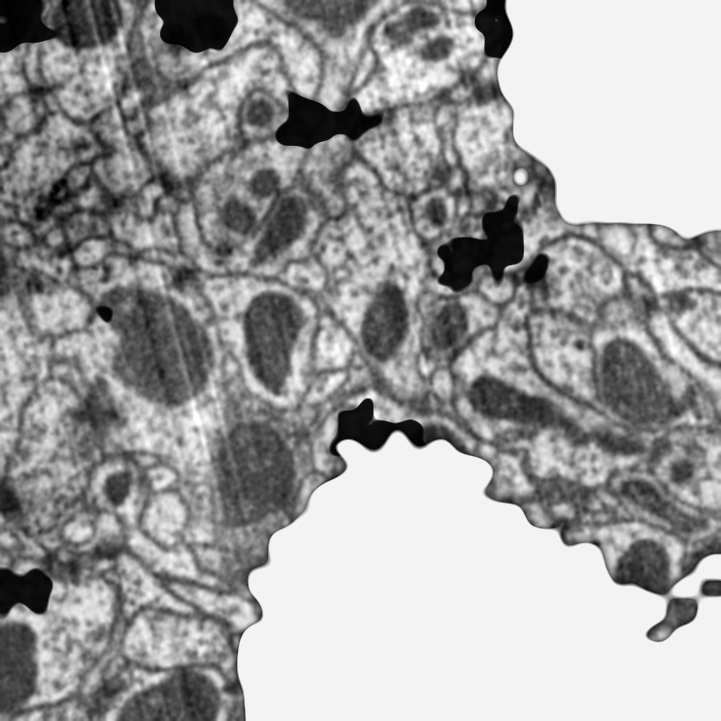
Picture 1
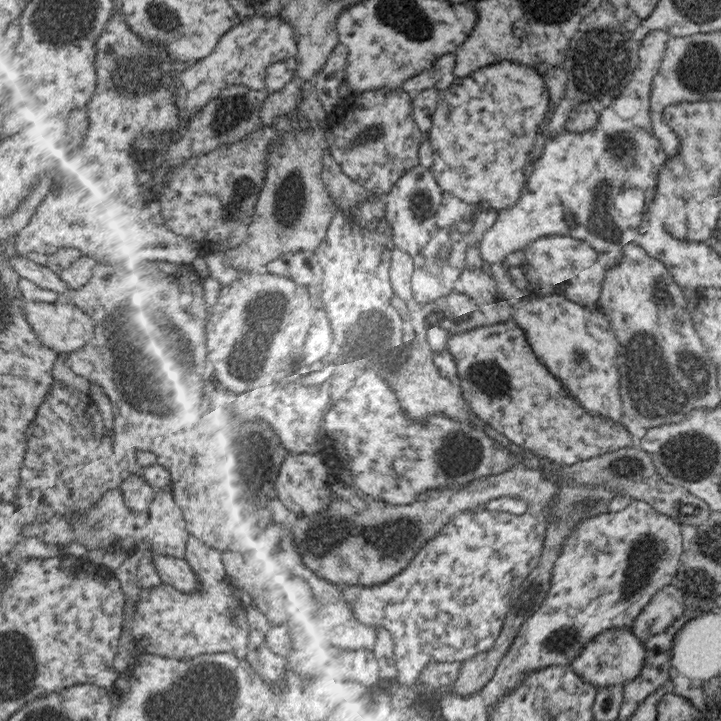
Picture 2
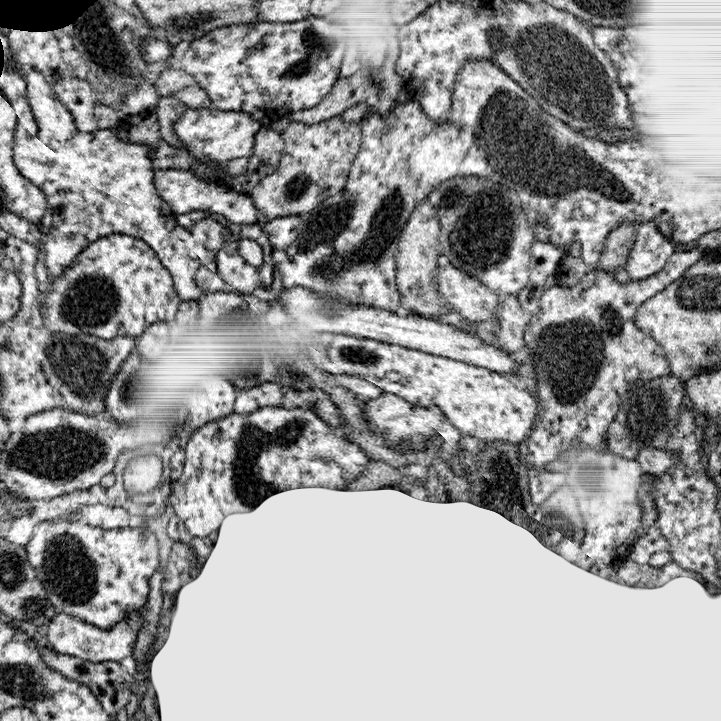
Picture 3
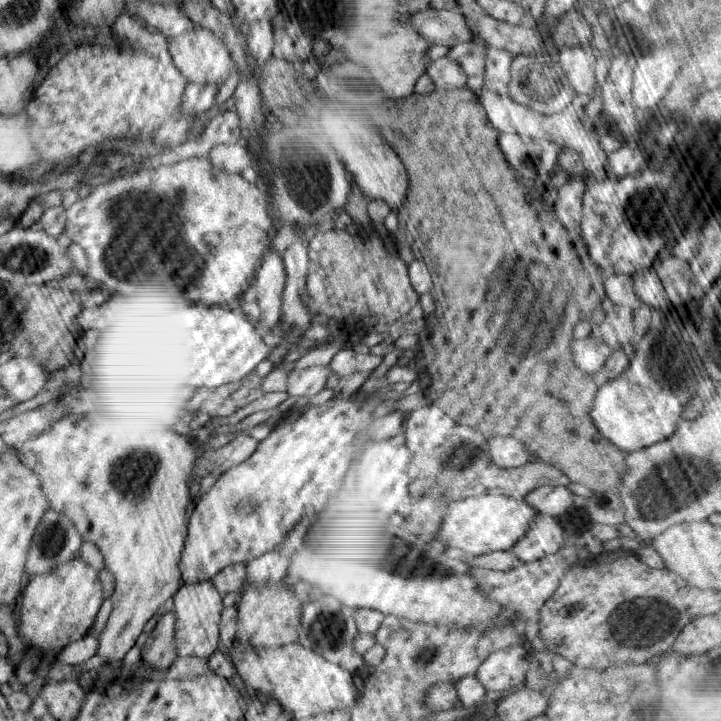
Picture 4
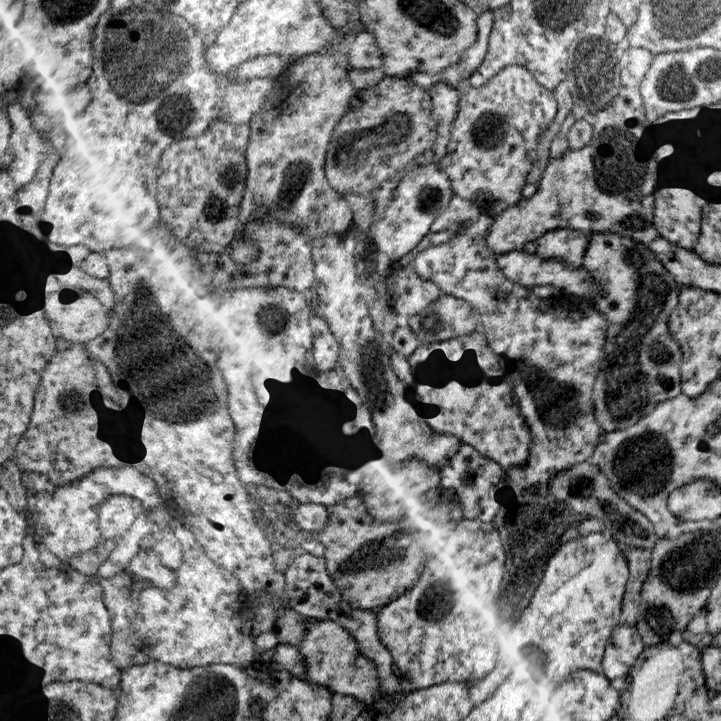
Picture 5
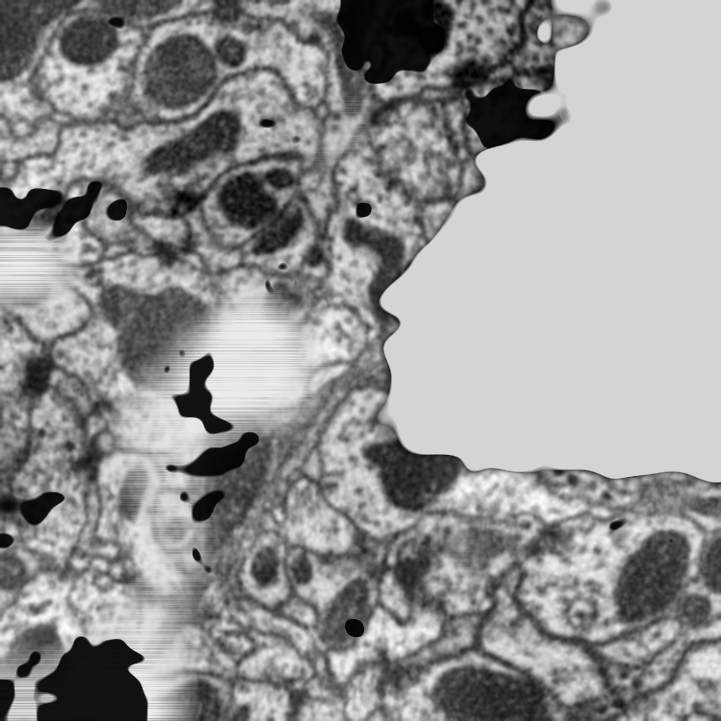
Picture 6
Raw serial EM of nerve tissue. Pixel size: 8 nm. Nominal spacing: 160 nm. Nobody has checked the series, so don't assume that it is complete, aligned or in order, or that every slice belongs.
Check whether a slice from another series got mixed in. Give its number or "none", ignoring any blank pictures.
4

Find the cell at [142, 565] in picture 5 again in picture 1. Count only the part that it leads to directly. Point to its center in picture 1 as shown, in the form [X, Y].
[235, 611]

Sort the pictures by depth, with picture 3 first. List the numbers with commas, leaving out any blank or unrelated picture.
3, 6, 1, 2, 5

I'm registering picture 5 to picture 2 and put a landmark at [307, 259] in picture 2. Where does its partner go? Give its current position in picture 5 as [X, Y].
[298, 268]

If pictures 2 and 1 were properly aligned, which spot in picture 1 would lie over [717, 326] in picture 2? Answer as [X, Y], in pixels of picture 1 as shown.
[701, 332]

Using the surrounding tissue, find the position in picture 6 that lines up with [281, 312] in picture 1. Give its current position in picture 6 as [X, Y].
[290, 293]

